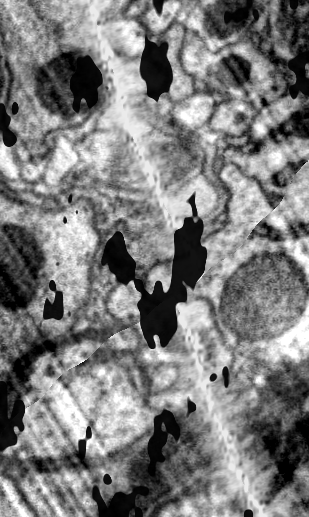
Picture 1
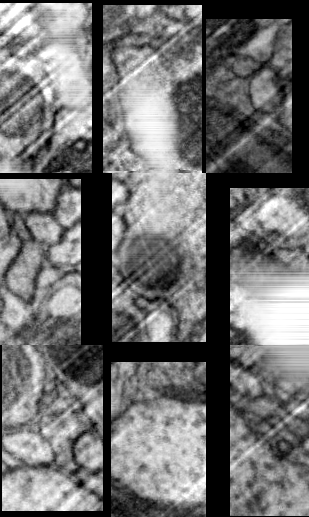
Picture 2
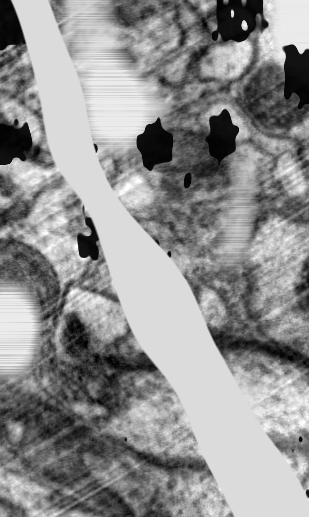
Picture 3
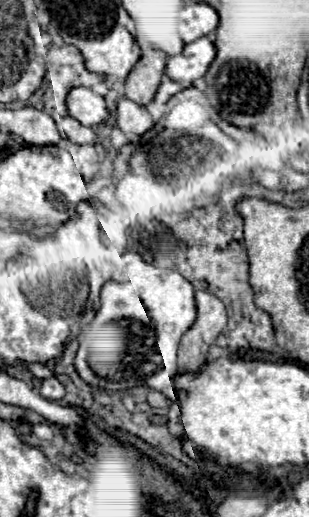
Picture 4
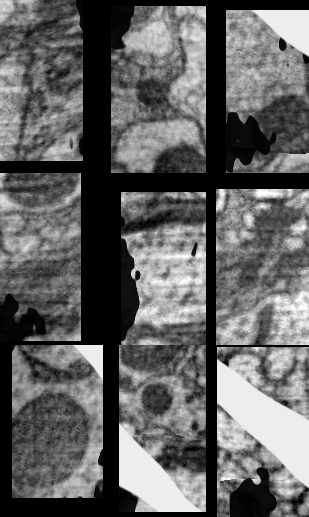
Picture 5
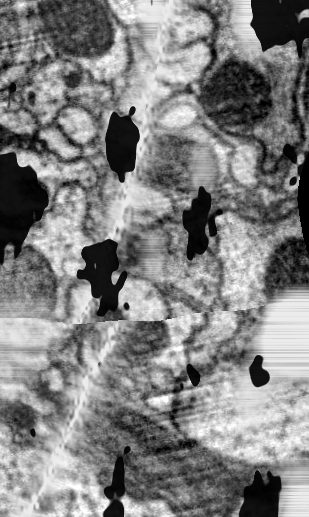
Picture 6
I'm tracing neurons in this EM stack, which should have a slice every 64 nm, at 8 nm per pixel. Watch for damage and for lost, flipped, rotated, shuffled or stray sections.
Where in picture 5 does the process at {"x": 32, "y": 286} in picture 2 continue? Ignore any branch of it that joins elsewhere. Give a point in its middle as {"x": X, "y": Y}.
{"x": 292, "y": 393}

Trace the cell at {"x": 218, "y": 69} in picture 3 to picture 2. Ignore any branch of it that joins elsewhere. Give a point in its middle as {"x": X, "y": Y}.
{"x": 74, "y": 249}

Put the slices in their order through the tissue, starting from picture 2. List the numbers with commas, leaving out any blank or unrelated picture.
2, 4, 6, 5, 1, 3

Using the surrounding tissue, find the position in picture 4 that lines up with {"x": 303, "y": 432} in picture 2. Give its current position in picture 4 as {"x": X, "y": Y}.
{"x": 76, "y": 442}

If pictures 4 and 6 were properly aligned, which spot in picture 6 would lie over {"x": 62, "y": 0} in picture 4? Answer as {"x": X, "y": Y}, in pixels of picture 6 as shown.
{"x": 58, "y": 17}

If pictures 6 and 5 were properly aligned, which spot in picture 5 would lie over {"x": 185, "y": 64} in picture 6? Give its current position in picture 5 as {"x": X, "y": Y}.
{"x": 225, "y": 430}

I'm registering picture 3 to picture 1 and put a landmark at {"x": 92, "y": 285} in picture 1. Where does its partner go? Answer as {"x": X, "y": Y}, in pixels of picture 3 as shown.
{"x": 251, "y": 297}

